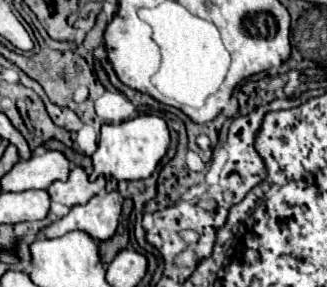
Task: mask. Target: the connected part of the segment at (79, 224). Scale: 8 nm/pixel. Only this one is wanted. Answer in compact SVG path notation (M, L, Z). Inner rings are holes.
M102 190L88 204L70 208L70 212L64 218L46 226L42 230L42 234L46 238L58 238L58 236L64 236L66 232L82 230L82 232L90 234L96 242L108 240L114 236L114 232L118 228L122 200L124 198L116 190L112 190L112 192Z

